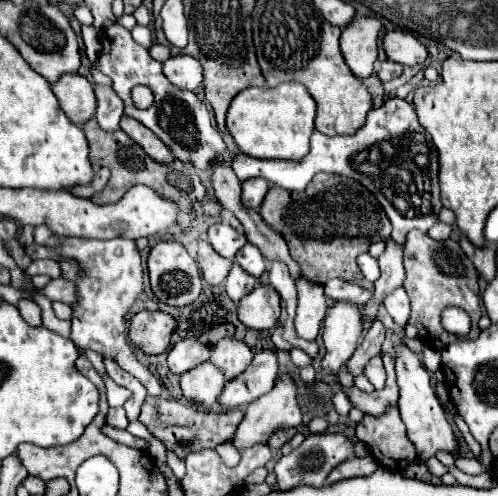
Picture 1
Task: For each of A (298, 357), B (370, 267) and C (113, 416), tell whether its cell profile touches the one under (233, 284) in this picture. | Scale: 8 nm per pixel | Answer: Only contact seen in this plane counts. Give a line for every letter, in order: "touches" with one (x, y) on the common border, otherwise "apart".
A: apart
B: apart
C: apart

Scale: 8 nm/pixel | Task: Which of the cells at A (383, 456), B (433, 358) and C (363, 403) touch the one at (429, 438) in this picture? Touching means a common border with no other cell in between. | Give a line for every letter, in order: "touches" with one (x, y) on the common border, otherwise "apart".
A: touches (407, 435)
B: touches (425, 365)
C: touches (396, 377)

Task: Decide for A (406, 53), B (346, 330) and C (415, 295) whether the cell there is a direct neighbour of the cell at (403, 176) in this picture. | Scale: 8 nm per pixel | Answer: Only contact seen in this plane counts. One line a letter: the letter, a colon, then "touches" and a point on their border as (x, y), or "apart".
A: apart
B: apart
C: touches (412, 230)

